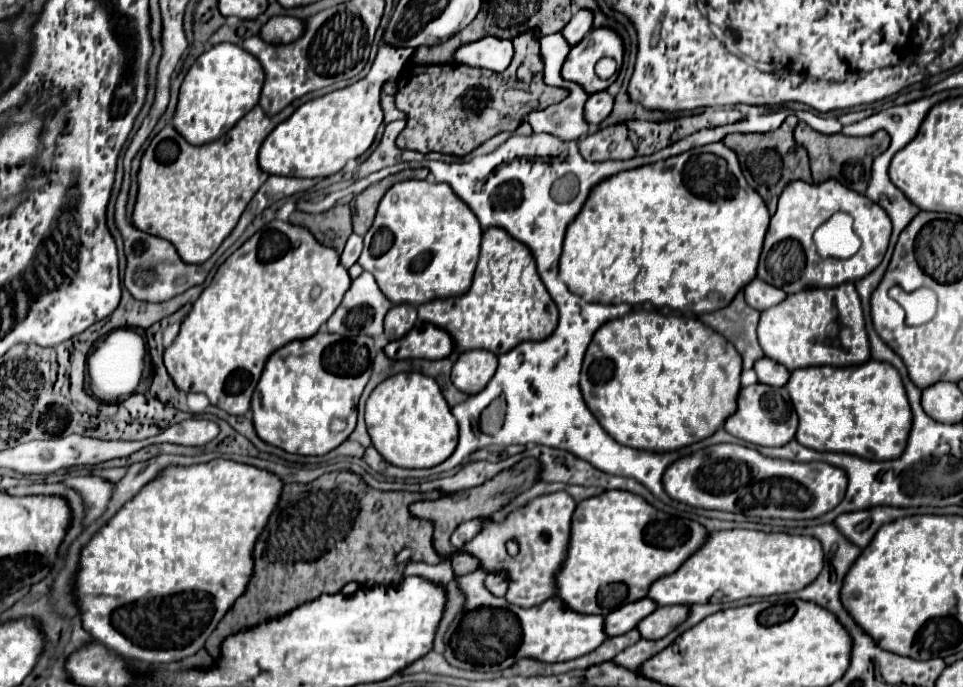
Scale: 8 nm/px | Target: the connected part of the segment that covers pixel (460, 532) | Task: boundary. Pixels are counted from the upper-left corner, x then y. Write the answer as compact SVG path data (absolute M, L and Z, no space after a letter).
M474 518L474 520L470 520L470 522L460 524L460 526L458 526L458 530L452 534L450 544L452 544L456 550L462 550L462 548L464 548L464 544L466 544L466 542L470 542L470 540L474 538L474 534L478 534L478 532L480 532L482 520L486 520L486 518Z

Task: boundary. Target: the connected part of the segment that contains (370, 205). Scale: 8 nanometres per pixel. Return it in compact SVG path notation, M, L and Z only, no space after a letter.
M416 168L416 170L402 170L398 174L392 174L372 186L368 186L364 192L360 192L352 206L354 206L354 212L352 212L352 226L354 226L354 232L358 236L364 236L368 232L368 228L372 226L372 220L376 216L376 208L378 208L378 202L382 200L382 196L386 194L386 190L396 184L396 182L402 182L402 180L424 180L428 176L428 170L426 168Z

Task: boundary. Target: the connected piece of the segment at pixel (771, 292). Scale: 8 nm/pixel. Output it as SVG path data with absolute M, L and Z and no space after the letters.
M754 278L750 284L744 286L744 298L750 306L754 306L756 310L768 310L772 306L776 306L778 302L782 302L786 298L784 290L778 290L766 282L762 282L760 278Z

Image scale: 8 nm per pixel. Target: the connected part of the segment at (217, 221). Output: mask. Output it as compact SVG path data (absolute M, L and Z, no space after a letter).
M254 106L252 112L248 112L228 134L224 134L220 140L214 140L210 144L202 146L190 146L172 124L162 128L146 148L142 156L142 166L138 174L138 200L136 210L132 216L132 222L136 228L170 240L184 262L188 264L202 264L206 262L224 242L224 238L234 230L238 224L242 212L246 210L252 196L258 192L258 188L268 180L270 174L266 174L258 164L258 152L266 136L284 122L294 112L294 106L284 108L276 116L266 116L260 106Z

